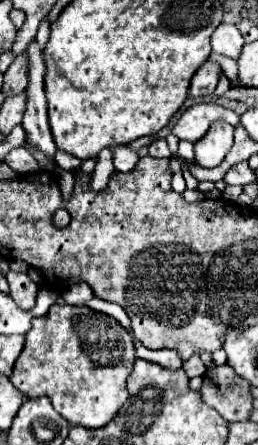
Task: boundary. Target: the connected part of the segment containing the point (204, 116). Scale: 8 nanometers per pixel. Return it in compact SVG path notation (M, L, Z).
M194 103L192 107L188 107L180 115L180 119L176 121L176 125L172 127L172 133L178 139L186 139L186 141L196 143L200 137L206 135L208 127L214 121L218 121L218 119L228 121L234 127L240 121L240 117L234 111L230 111L230 109L226 109L226 107L218 105L218 103Z

